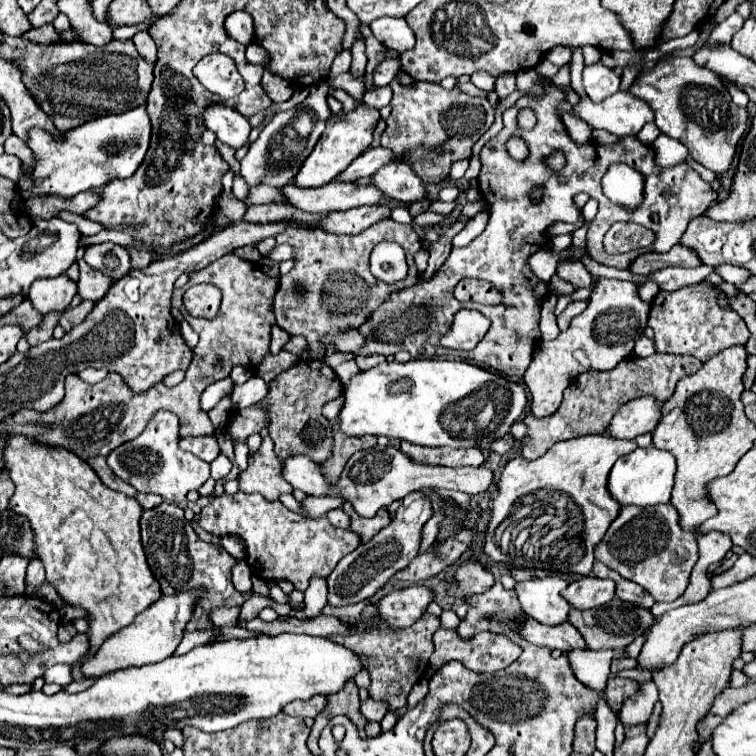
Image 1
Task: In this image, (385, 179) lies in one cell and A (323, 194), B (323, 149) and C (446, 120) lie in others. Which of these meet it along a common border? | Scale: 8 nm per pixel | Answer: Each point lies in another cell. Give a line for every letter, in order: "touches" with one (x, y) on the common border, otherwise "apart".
A: touches (379, 190)
B: apart
C: touches (412, 171)

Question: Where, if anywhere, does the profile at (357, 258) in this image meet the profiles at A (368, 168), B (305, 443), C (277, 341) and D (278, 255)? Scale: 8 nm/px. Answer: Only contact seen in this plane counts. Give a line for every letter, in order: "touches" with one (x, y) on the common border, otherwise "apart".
A: apart
B: touches (317, 358)
C: touches (283, 328)
D: touches (289, 246)

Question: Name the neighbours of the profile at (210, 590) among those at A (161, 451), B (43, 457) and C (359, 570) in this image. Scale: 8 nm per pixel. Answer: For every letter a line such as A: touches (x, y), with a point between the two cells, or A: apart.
A: touches (170, 501)
B: touches (146, 556)
C: apart

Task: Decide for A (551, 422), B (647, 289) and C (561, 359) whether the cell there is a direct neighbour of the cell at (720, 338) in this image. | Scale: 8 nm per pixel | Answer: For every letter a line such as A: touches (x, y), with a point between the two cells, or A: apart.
A: touches (681, 354)
B: touches (655, 296)
C: touches (648, 314)

